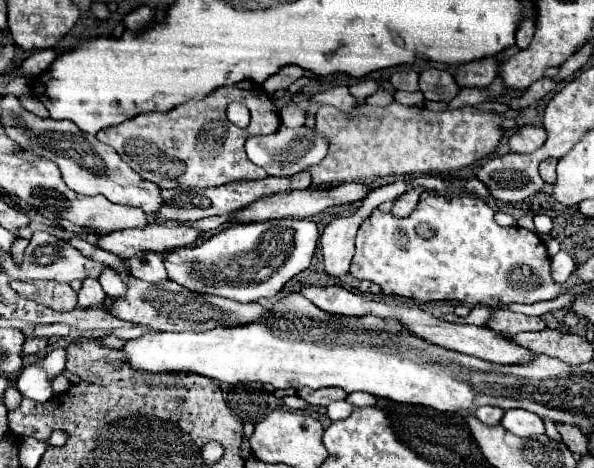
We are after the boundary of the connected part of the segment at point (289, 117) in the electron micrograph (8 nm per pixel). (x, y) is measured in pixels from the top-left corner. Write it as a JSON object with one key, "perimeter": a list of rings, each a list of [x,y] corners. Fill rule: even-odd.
{"perimeter":[[[284,107],[280,109],[280,119],[286,127],[302,127],[306,121],[306,111],[300,107]]]}

